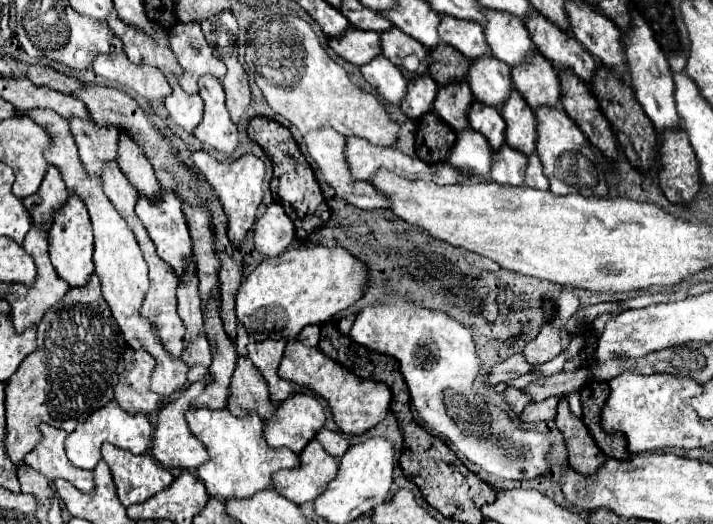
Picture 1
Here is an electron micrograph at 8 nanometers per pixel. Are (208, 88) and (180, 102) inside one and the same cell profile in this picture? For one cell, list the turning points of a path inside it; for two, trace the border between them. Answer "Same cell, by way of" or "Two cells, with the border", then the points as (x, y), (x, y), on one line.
Two cells, with the border (192, 136), (192, 133), (201, 123), (204, 116), (204, 100), (199, 93)

